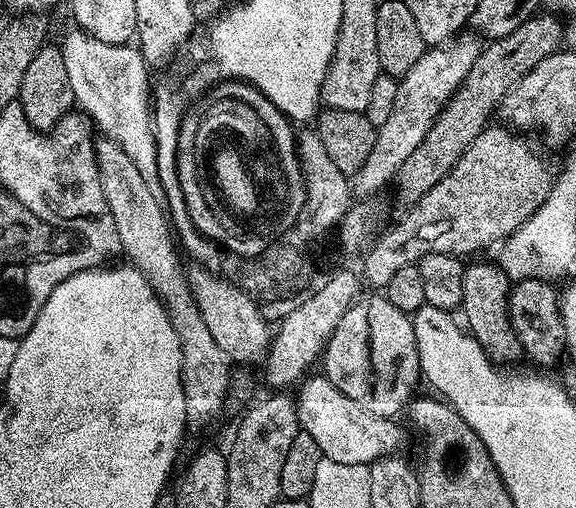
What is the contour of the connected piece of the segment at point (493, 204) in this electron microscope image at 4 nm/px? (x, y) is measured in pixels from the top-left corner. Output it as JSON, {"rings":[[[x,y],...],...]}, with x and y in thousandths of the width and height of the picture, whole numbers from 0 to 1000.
{"rings":[[[882,248],[868,250],[840,252],[832,272],[825,272],[818,287],[804,295],[797,319],[790,319],[785,335],[762,360],[748,366],[748,374],[741,374],[734,390],[727,390],[727,398],[705,415],[710,419],[684,449],[670,447],[649,470],[630,504],[632,557],[635,551],[655,565],[649,569],[661,571],[672,555],[679,555],[679,547],[686,547],[686,539],[693,539],[693,531],[700,531],[700,524],[724,520],[741,500],[776,500],[809,508],[807,504],[818,502],[819,496],[835,496],[854,480],[868,482],[898,447],[906,445],[908,437],[915,437],[936,413],[936,406],[943,402],[960,366],[962,333],[953,333],[951,319],[918,285],[917,266]]]}

